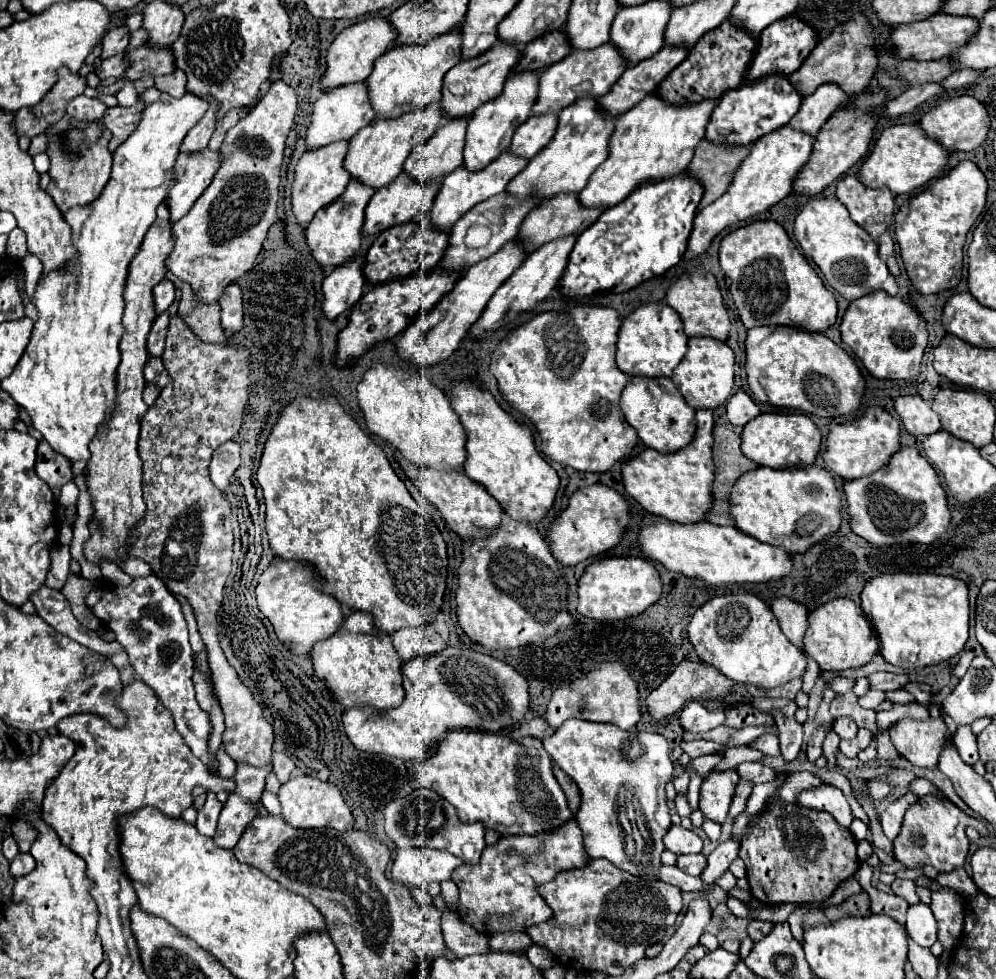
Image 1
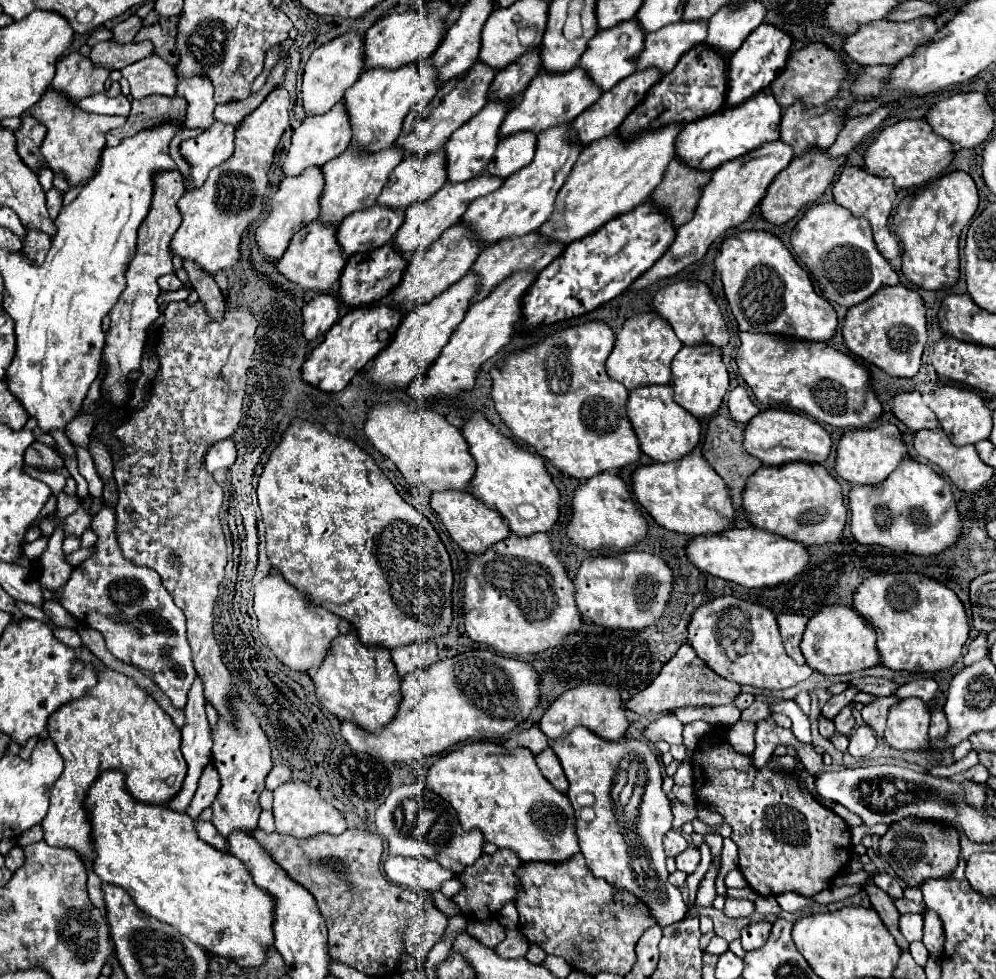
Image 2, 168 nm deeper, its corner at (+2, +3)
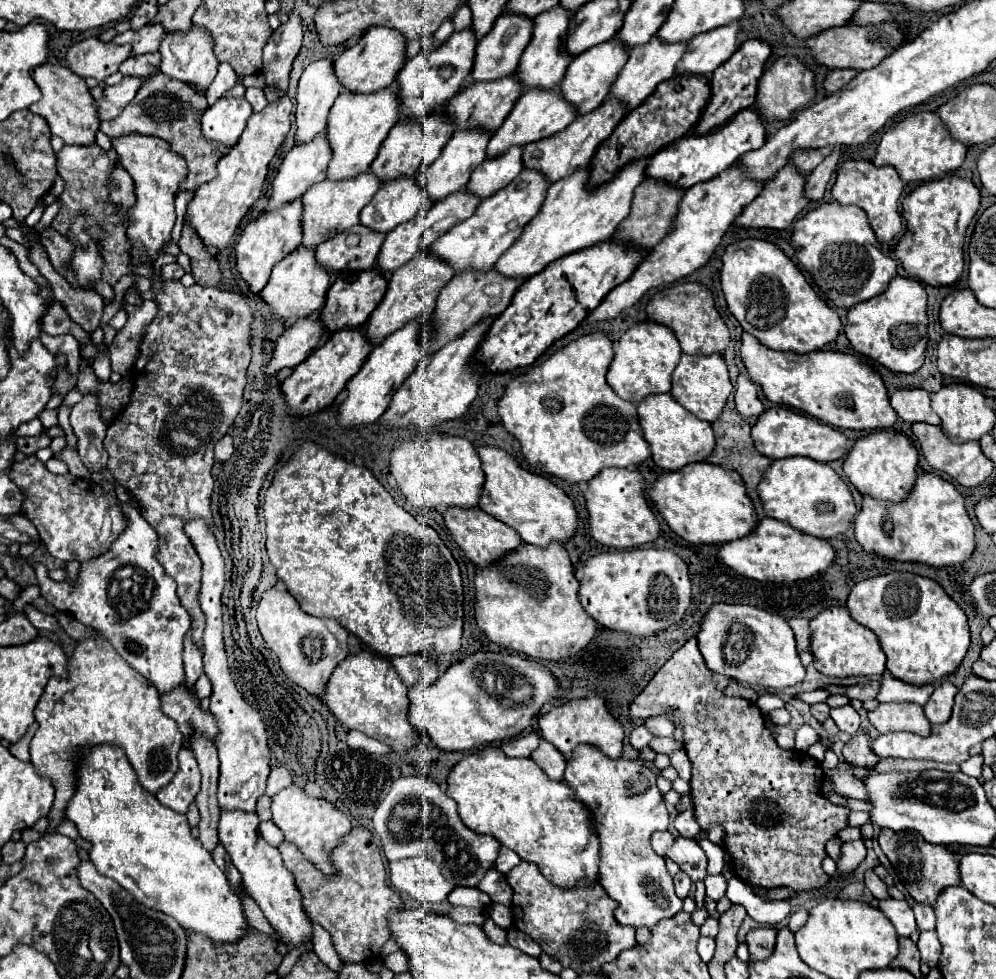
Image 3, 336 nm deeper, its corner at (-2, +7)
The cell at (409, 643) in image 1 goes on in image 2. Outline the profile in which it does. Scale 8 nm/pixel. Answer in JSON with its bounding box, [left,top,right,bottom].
[392,640,438,676]

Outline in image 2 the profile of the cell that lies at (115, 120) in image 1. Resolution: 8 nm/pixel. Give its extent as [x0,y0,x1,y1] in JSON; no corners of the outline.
[106,96,188,146]

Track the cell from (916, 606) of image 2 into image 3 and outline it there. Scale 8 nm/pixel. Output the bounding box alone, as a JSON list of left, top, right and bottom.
[848,572,970,684]

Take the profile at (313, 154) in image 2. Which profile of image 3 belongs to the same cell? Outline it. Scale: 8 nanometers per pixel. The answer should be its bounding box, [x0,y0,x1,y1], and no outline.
[266,132,332,210]

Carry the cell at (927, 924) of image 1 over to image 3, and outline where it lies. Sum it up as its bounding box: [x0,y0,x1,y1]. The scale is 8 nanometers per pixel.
[878,900,918,936]

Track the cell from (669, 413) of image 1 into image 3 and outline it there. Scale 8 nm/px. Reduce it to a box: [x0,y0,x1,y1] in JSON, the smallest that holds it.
[638,392,714,470]

